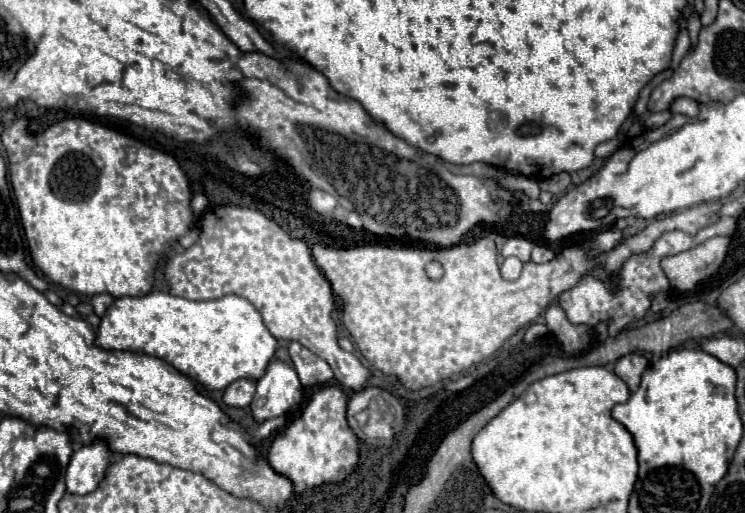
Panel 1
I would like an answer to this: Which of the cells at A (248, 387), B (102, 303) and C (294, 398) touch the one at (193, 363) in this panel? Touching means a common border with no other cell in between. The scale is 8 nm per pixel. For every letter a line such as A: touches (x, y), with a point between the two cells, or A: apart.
A: touches (240, 379)
B: touches (107, 309)
C: touches (265, 370)

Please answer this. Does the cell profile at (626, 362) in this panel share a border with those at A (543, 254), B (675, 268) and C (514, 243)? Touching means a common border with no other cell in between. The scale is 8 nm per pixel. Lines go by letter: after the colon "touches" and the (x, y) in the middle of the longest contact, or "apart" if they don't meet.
A: apart
B: apart
C: apart

